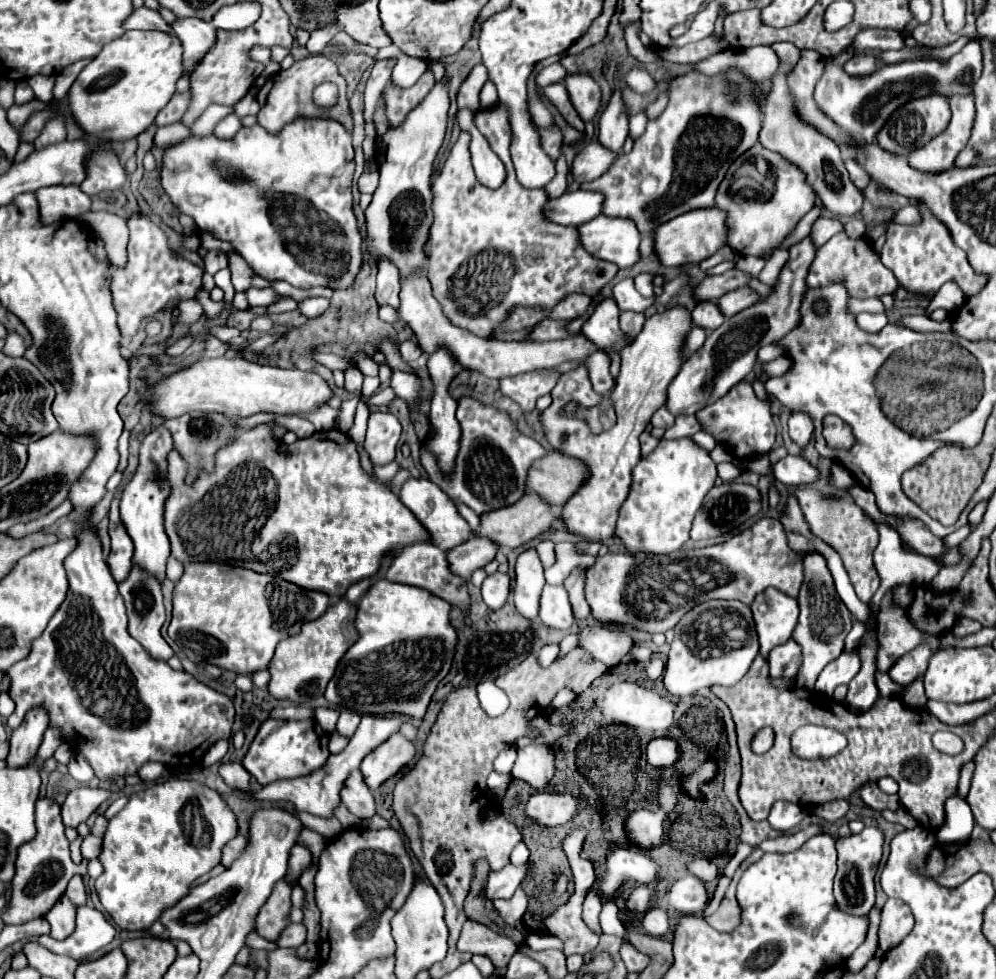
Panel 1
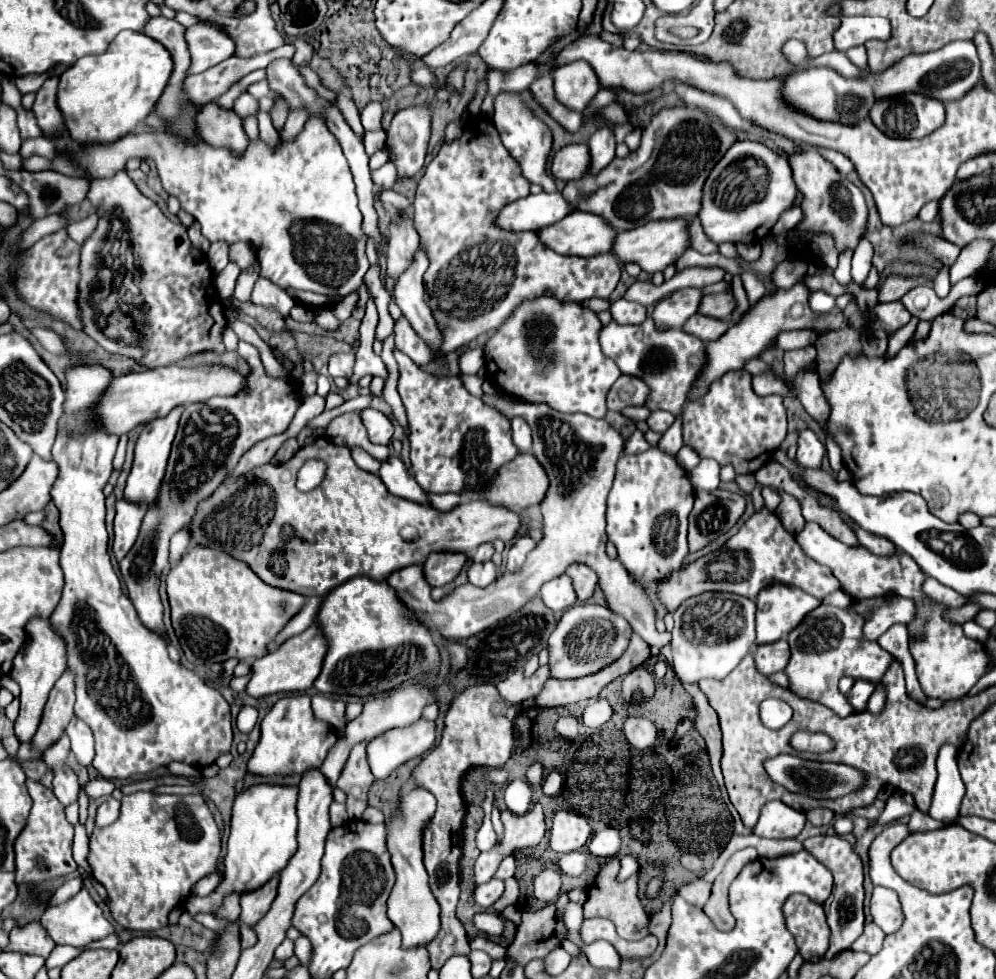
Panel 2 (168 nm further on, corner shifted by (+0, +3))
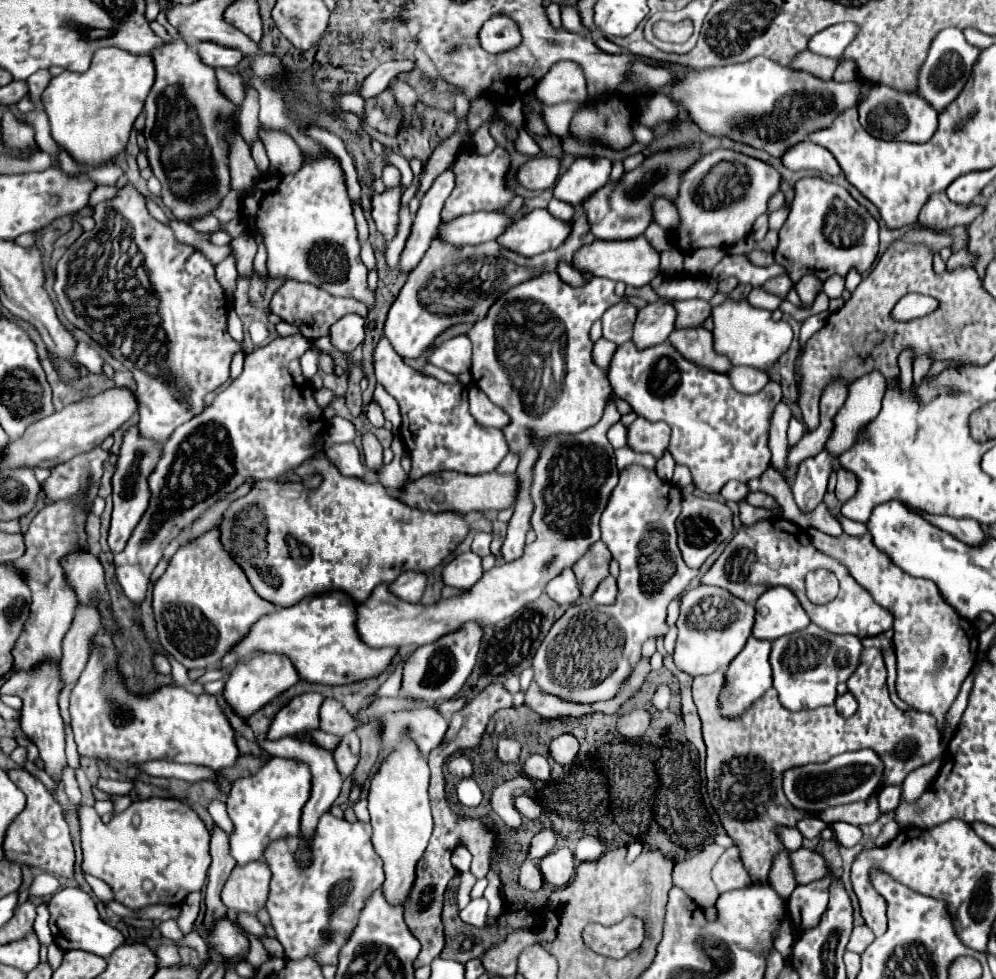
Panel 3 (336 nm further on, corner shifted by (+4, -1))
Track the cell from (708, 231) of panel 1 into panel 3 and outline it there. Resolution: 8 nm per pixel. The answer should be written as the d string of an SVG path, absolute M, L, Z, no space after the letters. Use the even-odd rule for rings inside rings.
M638 236L634 240L596 240L580 248L574 256L574 268L580 272L590 272L592 276L610 278L614 282L626 282L630 286L644 286L656 274L660 274L660 252L646 240Z

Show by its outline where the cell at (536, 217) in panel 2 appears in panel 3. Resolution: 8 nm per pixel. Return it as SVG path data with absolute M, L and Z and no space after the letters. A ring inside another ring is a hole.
M474 212L474 214L458 216L450 224L440 224L438 236L456 246L482 244L502 236L506 226L514 224L516 220L518 214L510 216L504 212Z

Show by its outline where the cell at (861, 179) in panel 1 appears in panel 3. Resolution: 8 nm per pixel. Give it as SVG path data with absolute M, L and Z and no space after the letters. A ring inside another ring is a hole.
M810 140L790 146L782 156L782 164L790 170L818 170L830 176L838 176L842 172L834 156Z

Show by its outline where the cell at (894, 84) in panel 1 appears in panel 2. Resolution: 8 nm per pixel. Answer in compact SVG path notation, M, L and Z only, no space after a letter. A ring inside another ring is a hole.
M954 40L934 52L910 54L878 76L870 72L866 78L846 80L832 68L798 70L782 80L782 98L790 108L796 108L798 112L804 112L812 118L840 124L856 124L858 120L868 116L874 100L882 96L918 92L932 96L940 102L952 102L962 98L970 88L974 88L978 80L980 80L980 60L974 42Z

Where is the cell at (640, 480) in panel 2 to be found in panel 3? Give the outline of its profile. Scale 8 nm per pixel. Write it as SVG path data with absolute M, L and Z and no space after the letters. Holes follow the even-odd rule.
M628 466L620 470L620 480L610 494L610 500L602 512L600 518L600 530L602 530L602 542L612 552L612 558L620 564L620 576L618 576L618 600L612 606L596 606L590 604L590 608L578 608L578 614L574 616L572 606L568 612L564 612L562 618L558 618L544 638L542 646L538 648L532 668L534 668L534 682L550 694L556 694L566 700L574 702L596 702L596 700L608 700L616 696L624 680L630 676L634 664L640 660L642 644L650 636L664 636L666 626L666 608L670 600L680 596L684 588L690 584L690 580L698 574L698 570L692 570L684 564L680 548L676 544L676 518L682 510L682 492L672 482L660 480L654 470L642 468L642 466Z

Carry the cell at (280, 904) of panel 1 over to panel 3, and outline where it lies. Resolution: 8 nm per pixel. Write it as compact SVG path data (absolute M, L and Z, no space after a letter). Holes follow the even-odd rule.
M266 862L236 866L222 890L222 902L234 912L258 914L270 894L270 868Z

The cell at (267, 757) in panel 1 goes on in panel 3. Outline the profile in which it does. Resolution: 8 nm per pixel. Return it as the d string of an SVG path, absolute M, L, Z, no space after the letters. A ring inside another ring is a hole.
M306 692L306 694L294 696L274 716L266 738L268 740L280 740L286 736L294 736L298 740L314 742L314 738L308 736L308 732L320 730L318 728L318 724L320 724L318 710L320 710L322 700L324 700L324 696L320 696L316 692Z

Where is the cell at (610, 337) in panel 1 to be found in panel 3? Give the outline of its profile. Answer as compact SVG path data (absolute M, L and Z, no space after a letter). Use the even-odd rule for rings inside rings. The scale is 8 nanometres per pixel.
M632 340L616 348L608 378L614 394L626 400L638 416L650 422L664 420L672 428L670 452L676 464L690 468L692 482L702 492L714 494L728 480L746 484L770 466L770 416L782 400L778 382L770 380L764 390L746 396L734 392L728 374L692 364L670 342L638 350Z

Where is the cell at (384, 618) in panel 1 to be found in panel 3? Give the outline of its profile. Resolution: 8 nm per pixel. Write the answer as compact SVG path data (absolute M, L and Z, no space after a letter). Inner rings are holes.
M338 590L326 592L326 596L310 596L300 600L294 608L278 608L278 612L258 620L236 650L222 660L222 668L232 668L238 660L262 650L286 654L294 662L298 674L312 684L346 686L376 678L390 668L398 648L370 648L368 644L362 644L354 620L358 620L358 604L354 604L350 596L342 596Z

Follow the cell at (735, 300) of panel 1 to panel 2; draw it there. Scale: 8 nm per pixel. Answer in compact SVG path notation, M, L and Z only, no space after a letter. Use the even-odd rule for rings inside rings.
M728 292L704 296L698 306L698 314L710 316L710 318L720 318L720 320L730 320L732 310L734 310L734 298Z

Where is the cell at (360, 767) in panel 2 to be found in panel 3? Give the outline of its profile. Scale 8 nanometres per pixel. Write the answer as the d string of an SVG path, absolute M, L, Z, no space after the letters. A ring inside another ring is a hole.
M346 734L340 740L340 746L334 752L334 762L338 766L338 772L344 778L350 778L360 762L360 738L358 734Z

